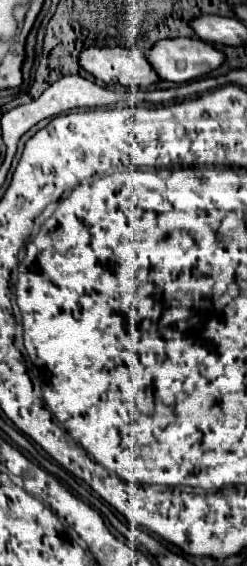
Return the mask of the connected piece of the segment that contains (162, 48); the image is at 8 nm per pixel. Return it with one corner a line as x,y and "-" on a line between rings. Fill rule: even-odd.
167,38
145,52
157,74
175,84
201,78
225,62
225,54
195,38

